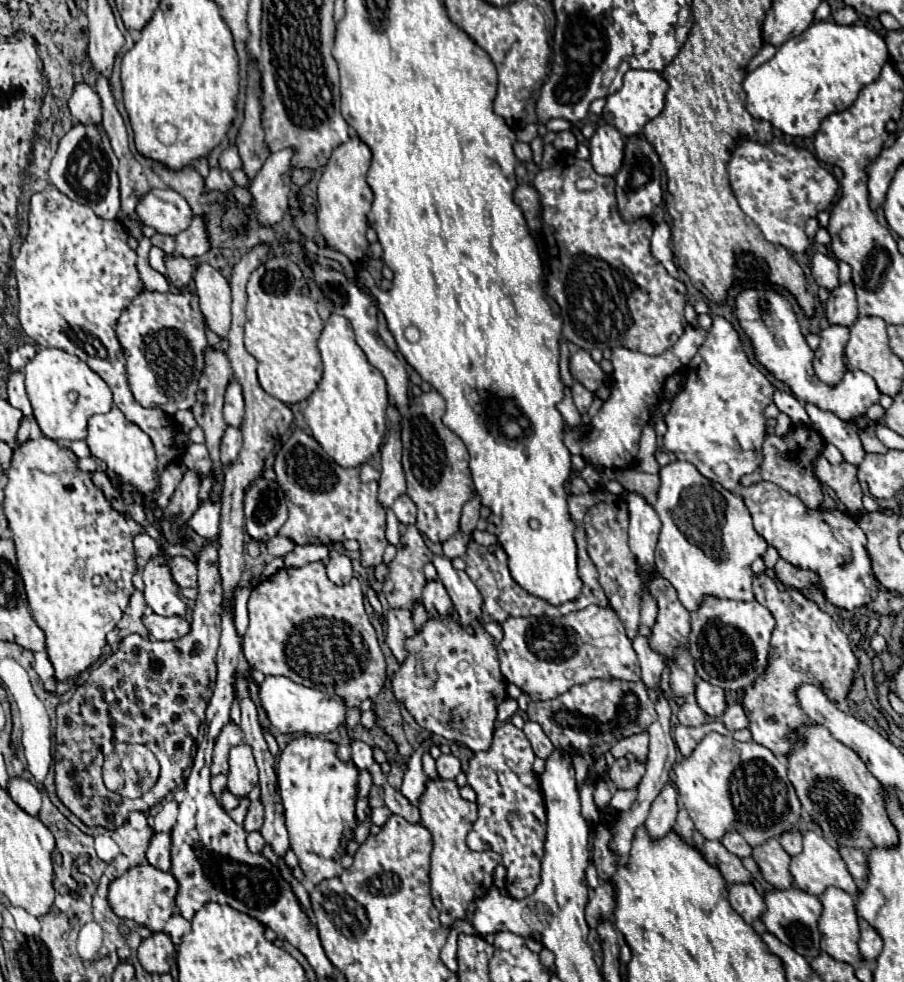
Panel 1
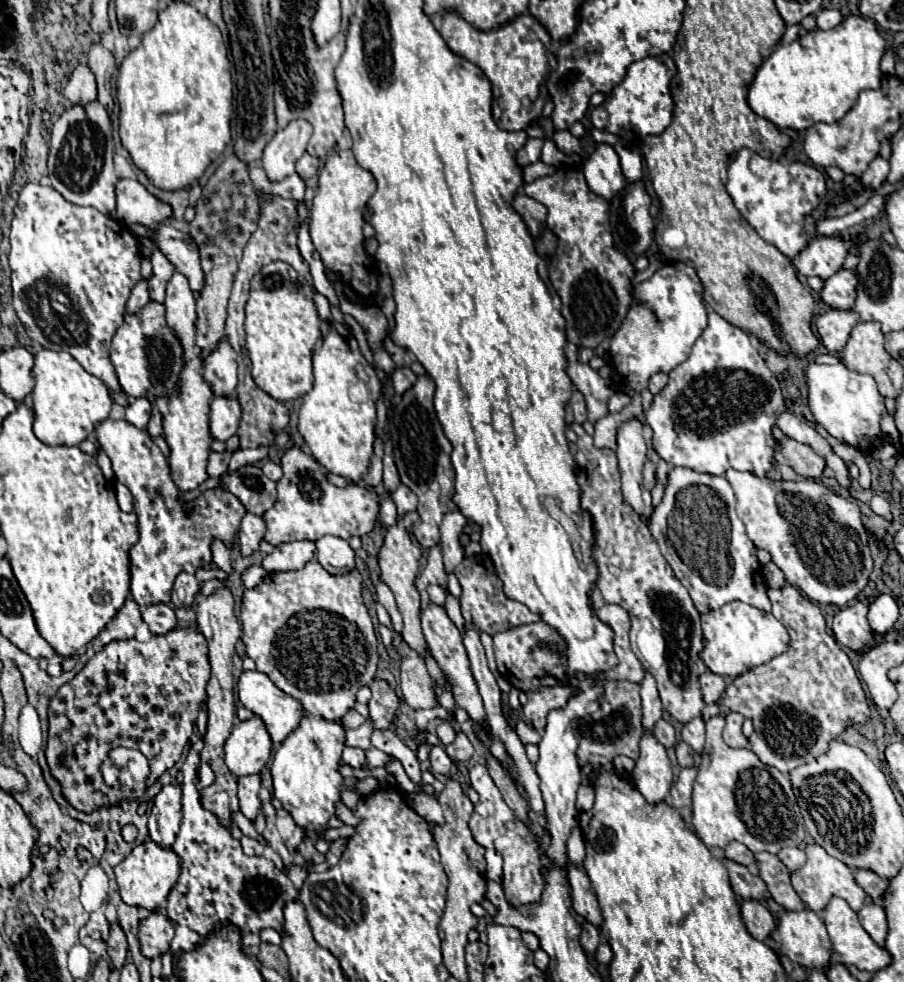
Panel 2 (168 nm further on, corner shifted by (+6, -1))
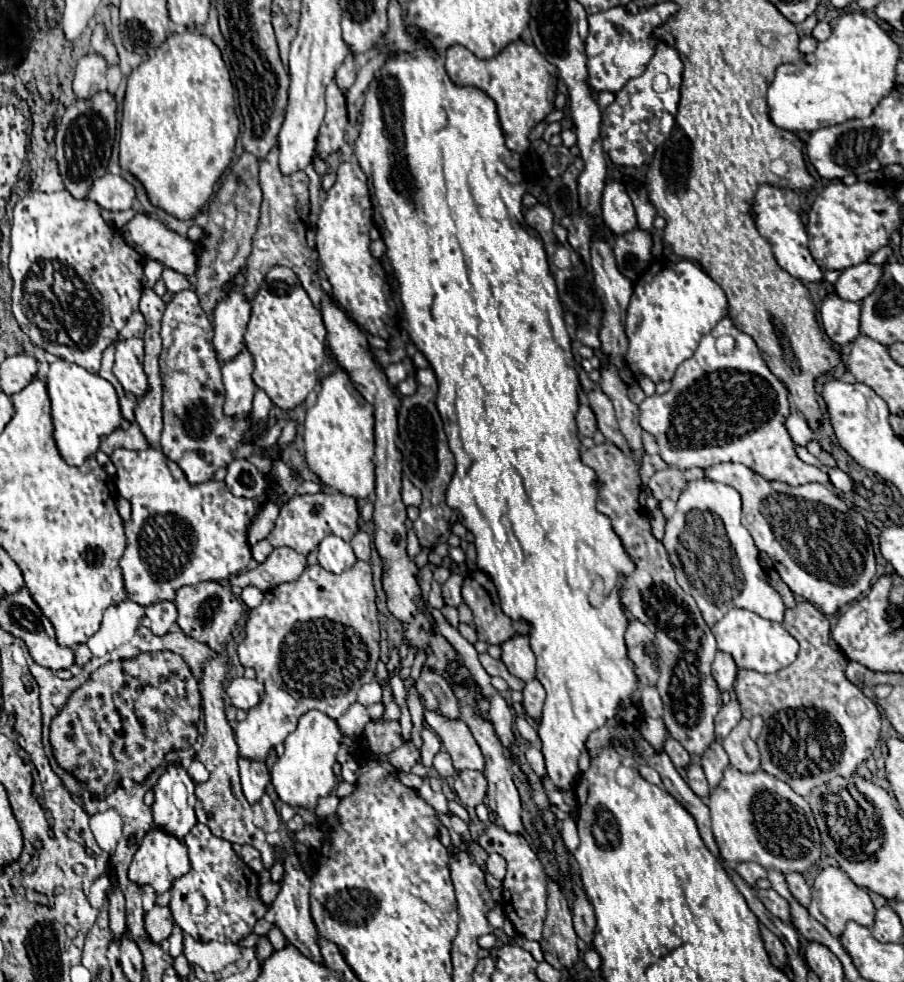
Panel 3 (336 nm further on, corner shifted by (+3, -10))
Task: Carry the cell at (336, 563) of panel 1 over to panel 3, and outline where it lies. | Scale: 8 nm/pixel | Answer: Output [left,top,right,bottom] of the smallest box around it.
[319,536,357,574]

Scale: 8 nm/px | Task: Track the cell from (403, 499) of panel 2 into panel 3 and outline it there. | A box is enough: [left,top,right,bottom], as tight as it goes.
[401,476,421,506]

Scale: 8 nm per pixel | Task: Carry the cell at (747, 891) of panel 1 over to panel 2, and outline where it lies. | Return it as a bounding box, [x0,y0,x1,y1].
[740,899,776,941]

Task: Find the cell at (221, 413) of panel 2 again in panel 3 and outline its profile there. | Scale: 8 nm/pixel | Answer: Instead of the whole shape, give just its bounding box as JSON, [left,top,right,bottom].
[221,348,255,416]

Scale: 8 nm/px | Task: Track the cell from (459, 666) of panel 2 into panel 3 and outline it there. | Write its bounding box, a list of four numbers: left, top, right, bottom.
[453,684,523,834]

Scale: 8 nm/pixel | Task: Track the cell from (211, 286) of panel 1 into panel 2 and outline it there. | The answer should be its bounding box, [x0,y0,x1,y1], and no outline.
[154,225,204,291]

